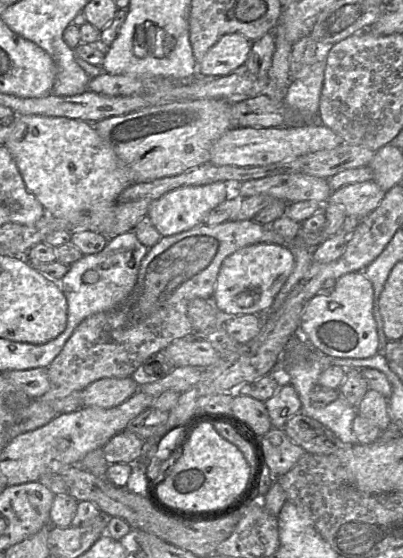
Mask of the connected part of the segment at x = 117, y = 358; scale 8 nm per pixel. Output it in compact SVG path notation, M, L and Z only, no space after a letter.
M253 219L246 220L229 220L217 225L206 225L200 224L199 226L192 228L188 231L181 232L176 235L163 237L152 247L148 248L146 256L143 258L141 265L139 267L138 278L135 287L126 299L117 308L107 311L93 314L86 319L84 319L74 330L70 338L66 341L62 351L57 355L57 357L51 362L47 367L49 381L52 387L66 387L68 389L74 389L82 391L91 383L103 379L103 378L124 378L131 377L131 375L136 371L136 369L144 363L152 355L164 350L171 342L176 339L185 337L193 332L191 322L187 315L187 307L191 300L196 298L201 299L212 299L214 292L217 276L222 265L223 260L235 252L236 250L257 243L272 243L282 246L288 246L292 241L286 241L280 234L276 233L269 226L264 226L262 224L256 223Z

